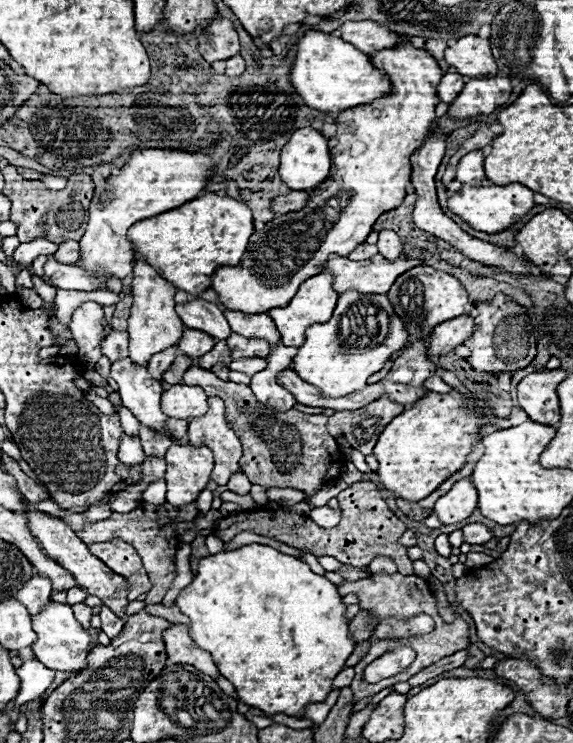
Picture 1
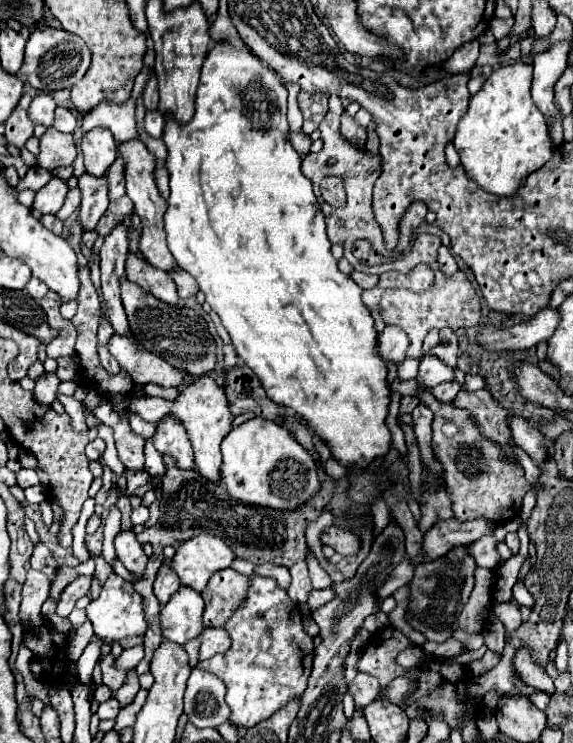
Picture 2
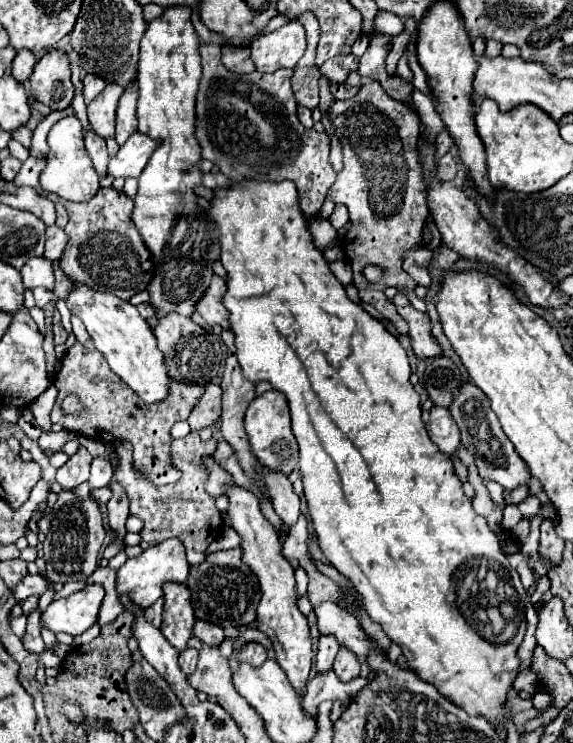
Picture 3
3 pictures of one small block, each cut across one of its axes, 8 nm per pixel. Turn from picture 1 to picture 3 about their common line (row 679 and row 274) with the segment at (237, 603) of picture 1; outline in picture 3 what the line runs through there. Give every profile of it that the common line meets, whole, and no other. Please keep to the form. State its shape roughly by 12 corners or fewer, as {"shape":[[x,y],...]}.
{"shape":[[294,182],[216,188],[236,354],[424,682],[504,720],[528,596]]}

